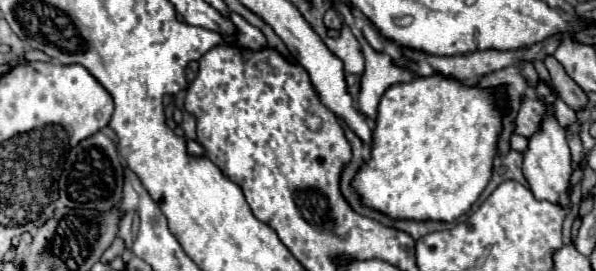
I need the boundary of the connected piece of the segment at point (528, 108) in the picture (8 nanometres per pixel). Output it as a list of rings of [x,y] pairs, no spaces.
[[[525,96],[523,104],[521,104],[521,110],[517,114],[517,120],[515,120],[515,124],[517,124],[515,132],[525,136],[525,138],[531,138],[535,132],[539,132],[545,112],[547,112],[547,108],[539,98]]]

